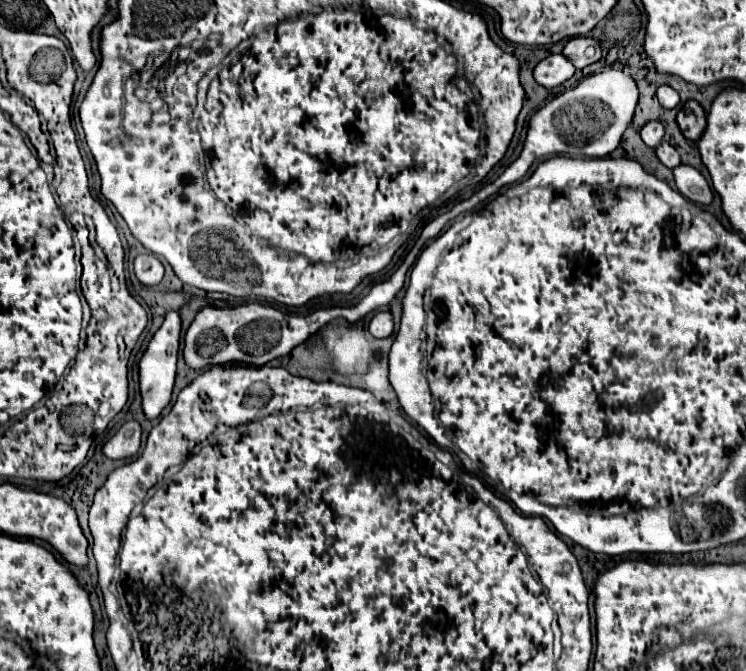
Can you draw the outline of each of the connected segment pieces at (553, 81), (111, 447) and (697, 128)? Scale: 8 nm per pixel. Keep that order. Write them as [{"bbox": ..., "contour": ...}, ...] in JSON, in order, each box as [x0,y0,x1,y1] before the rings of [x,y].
[{"bbox":[533,54,577,88],"contour":[[[553,54],[535,66],[533,76],[535,76],[537,84],[541,84],[545,88],[555,88],[555,86],[561,86],[563,82],[567,82],[575,74],[575,70],[577,68],[563,54]]]},{"bbox":[103,420,141,460],"contour":[[[129,420],[119,428],[119,432],[103,446],[103,454],[111,460],[131,458],[139,452],[141,446],[141,426],[135,420]]]},{"bbox":[677,100,707,142],"contour":[[[687,100],[681,106],[681,110],[677,114],[677,122],[679,122],[683,134],[693,142],[697,142],[701,138],[701,132],[703,132],[705,124],[707,124],[701,104],[695,102],[695,100]]]}]

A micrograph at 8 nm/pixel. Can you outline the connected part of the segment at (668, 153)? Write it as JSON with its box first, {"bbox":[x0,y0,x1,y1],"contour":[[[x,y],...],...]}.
{"bbox":[655,142,681,168],"contour":[[[663,142],[663,144],[661,144],[661,148],[657,148],[655,152],[657,152],[659,160],[661,160],[667,168],[677,168],[677,166],[681,164],[677,150],[675,150],[671,144],[667,144],[667,142]]]}

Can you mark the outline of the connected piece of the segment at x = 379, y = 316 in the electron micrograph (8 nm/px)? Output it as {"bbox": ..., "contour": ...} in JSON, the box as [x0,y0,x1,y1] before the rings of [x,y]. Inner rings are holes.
{"bbox":[369,312,393,338],"contour":[[[377,312],[369,324],[369,332],[375,338],[389,338],[393,334],[393,316],[389,312]]]}

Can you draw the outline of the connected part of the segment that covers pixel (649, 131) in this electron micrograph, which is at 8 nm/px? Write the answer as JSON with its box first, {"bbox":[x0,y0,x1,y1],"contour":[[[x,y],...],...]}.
{"bbox":[641,122,665,148],"contour":[[[649,122],[641,130],[641,138],[649,148],[657,148],[665,136],[665,128],[661,122]]]}

